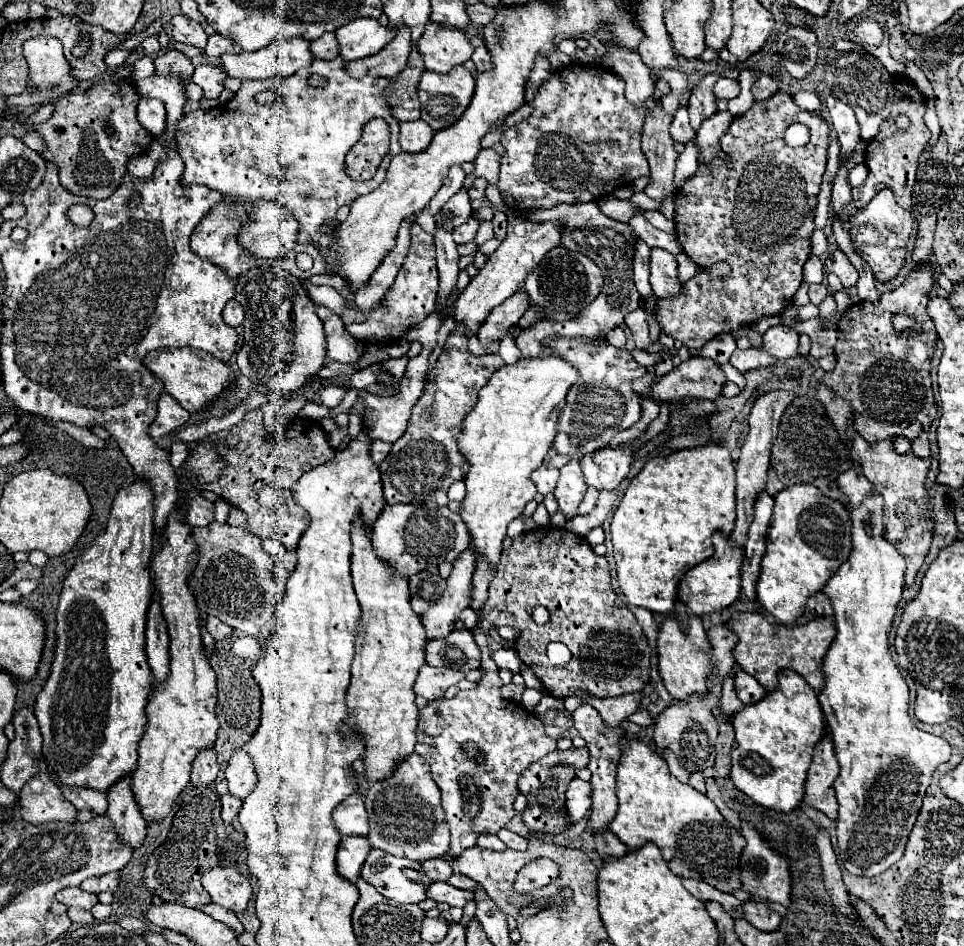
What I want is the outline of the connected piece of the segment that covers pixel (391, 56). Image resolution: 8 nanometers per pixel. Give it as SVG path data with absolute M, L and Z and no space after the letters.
M398 32L394 36L394 40L384 50L380 50L374 56L362 58L362 60L346 62L344 70L352 78L364 78L364 76L394 78L406 66L410 44L412 44L410 34L408 32Z

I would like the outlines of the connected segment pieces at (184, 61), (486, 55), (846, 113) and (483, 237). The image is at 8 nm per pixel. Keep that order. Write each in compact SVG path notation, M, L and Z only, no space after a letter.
M168 50L160 58L156 58L154 68L156 68L154 74L158 74L158 76L172 74L172 76L178 76L182 82L188 82L192 78L192 72L194 72L194 66L192 66L190 58L186 58L178 50Z
M472 38L470 42L472 42L472 46L474 46L472 62L474 62L474 66L476 66L476 72L492 70L492 68L494 68L494 62L492 62L492 58L490 58L490 52L488 52L484 40L480 40L480 38Z
M834 96L826 98L826 108L828 108L832 128L834 128L836 136L838 136L838 140L840 140L842 154L854 152L862 144L860 126L858 126L854 110L848 104L844 104L842 100L834 98Z
M484 222L482 226L480 226L480 230L478 230L478 234L476 234L476 238L474 238L474 242L478 244L478 246L482 246L486 240L490 240L490 238L494 238L494 230L492 230L492 222Z

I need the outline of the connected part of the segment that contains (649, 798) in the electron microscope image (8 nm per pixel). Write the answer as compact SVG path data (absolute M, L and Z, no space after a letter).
M624 738L622 750L624 754L616 774L618 814L610 822L610 832L616 834L630 850L638 850L644 844L654 842L668 868L680 878L702 880L728 894L740 890L742 882L740 872L736 870L740 870L740 856L746 846L744 836L726 822L706 794L678 782L668 772L666 760L650 746L636 740L628 742Z

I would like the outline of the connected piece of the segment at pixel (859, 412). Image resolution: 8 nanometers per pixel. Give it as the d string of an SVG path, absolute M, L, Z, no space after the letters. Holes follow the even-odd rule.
M930 260L918 264L896 290L882 294L880 302L858 302L850 306L838 322L836 368L826 372L824 384L852 406L854 426L868 442L880 442L900 434L908 424L920 422L924 432L932 426L938 406L930 382L930 360L938 342L934 322L926 312L934 284ZM908 314L920 324L920 332L896 336L892 316Z

